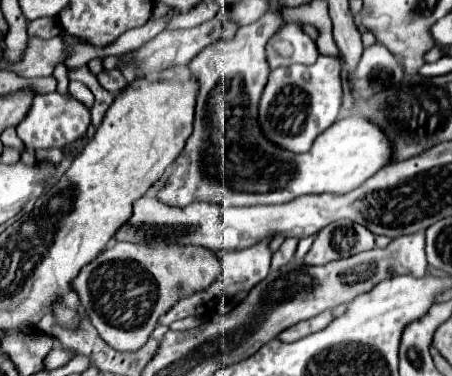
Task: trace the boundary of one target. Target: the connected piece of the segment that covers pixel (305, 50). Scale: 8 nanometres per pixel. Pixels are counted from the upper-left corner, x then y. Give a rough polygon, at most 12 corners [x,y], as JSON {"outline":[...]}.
{"outline":[[285,23],[267,43],[269,67],[313,65],[315,41]]}

